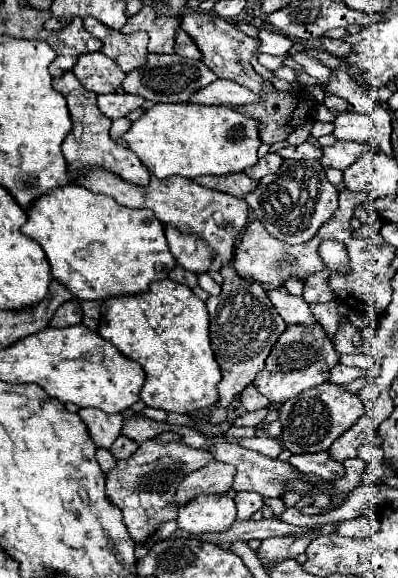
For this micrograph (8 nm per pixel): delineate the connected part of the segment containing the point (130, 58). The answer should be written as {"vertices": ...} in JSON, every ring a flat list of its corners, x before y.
{"vertices":[[87,16,83,22,85,22,85,28,103,42,101,52,105,56,109,56,111,60,115,60,123,72,131,72,145,64,147,40,149,40,147,34,143,34,143,32,121,34,117,30,103,26,103,22,99,22,97,18,91,18,91,16]]}

